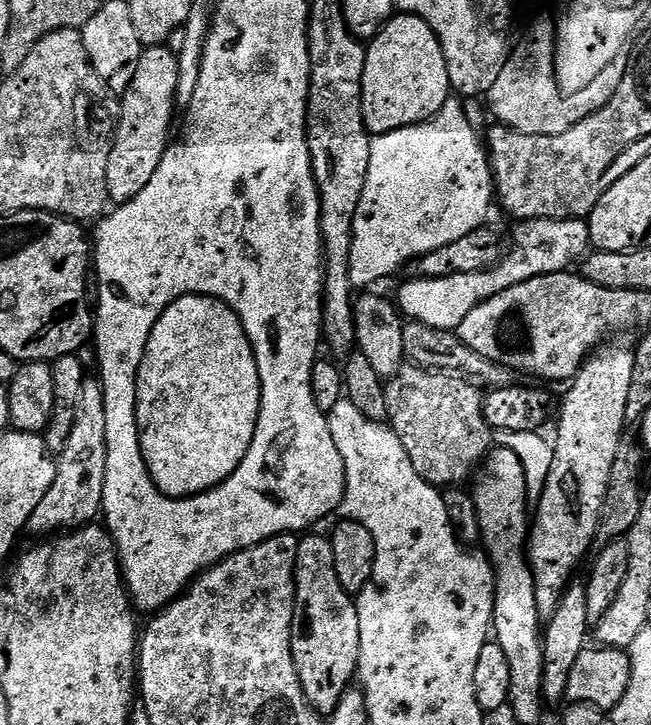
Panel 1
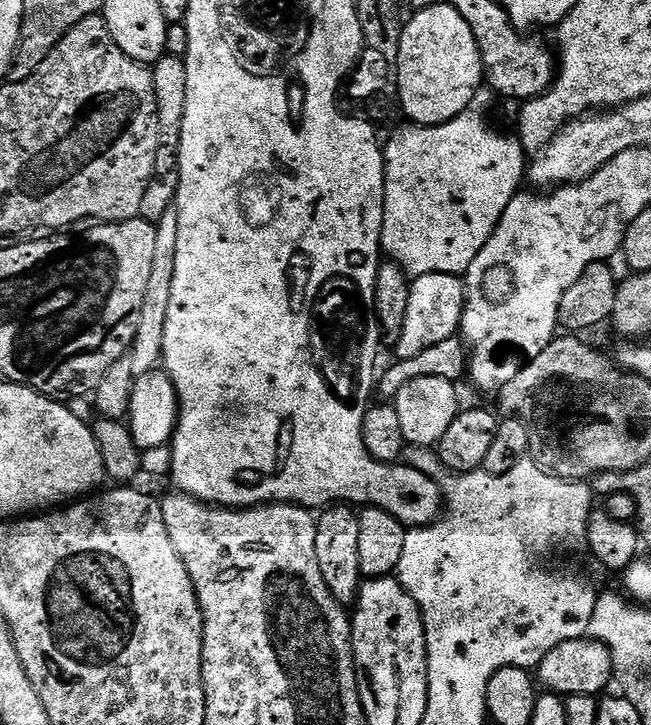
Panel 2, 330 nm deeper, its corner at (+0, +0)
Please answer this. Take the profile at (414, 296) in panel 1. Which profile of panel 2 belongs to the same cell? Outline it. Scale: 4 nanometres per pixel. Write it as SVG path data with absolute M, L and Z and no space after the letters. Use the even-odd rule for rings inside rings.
M435 272L415 277L408 290L404 325L400 337L394 345L395 359L399 361L414 358L416 354L420 354L427 347L455 337L460 332L460 319L463 313L464 282L459 275L451 276Z

